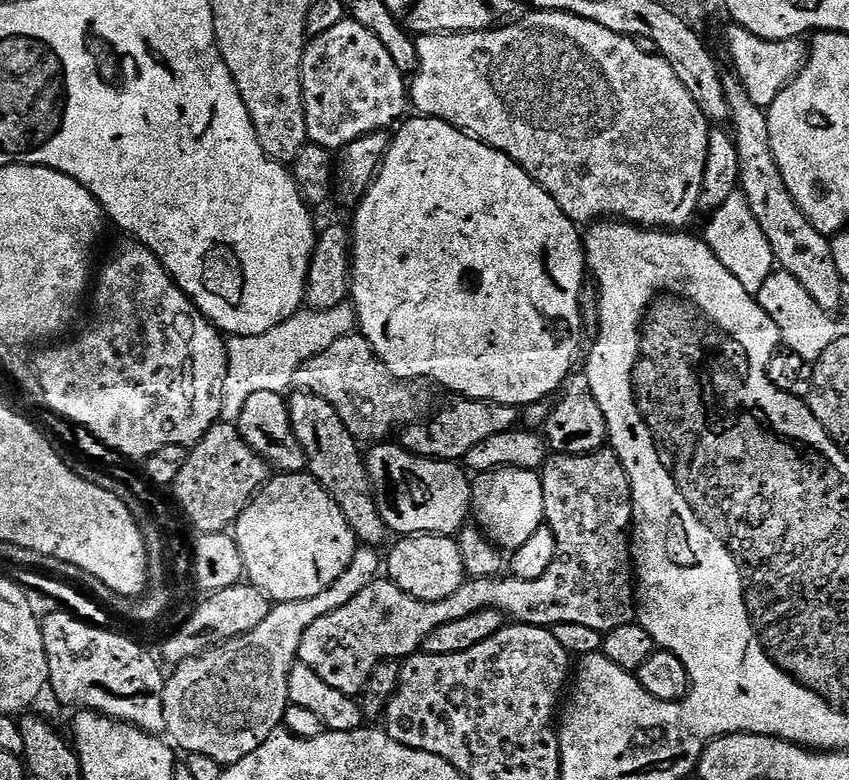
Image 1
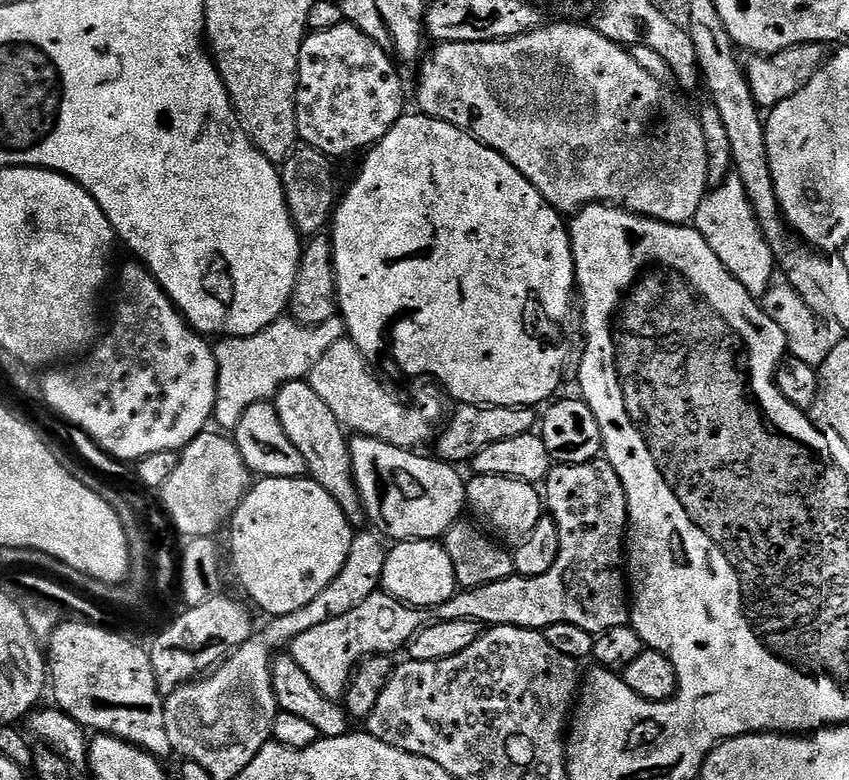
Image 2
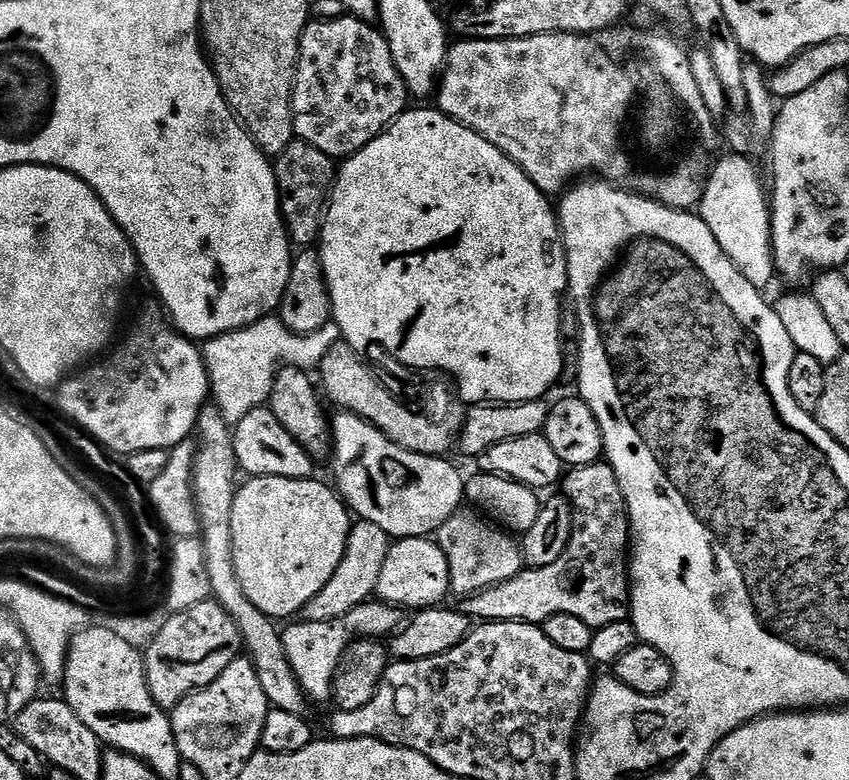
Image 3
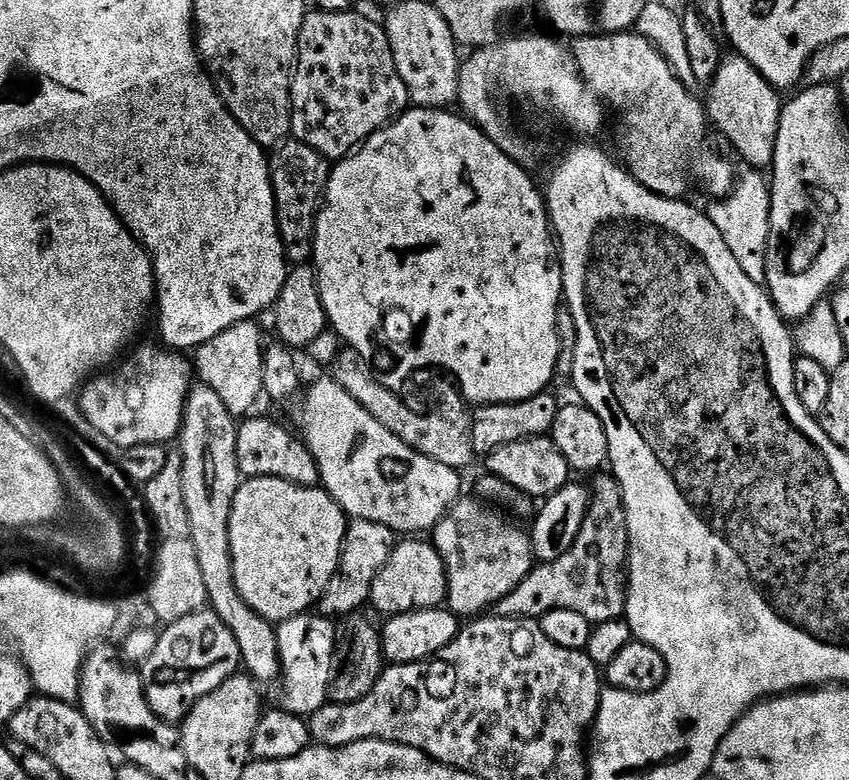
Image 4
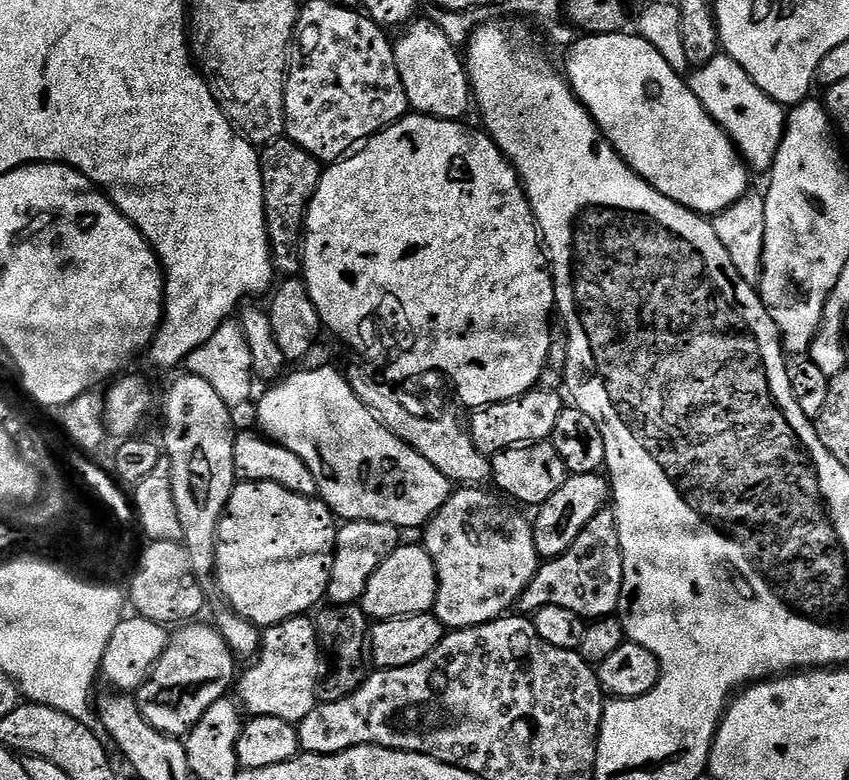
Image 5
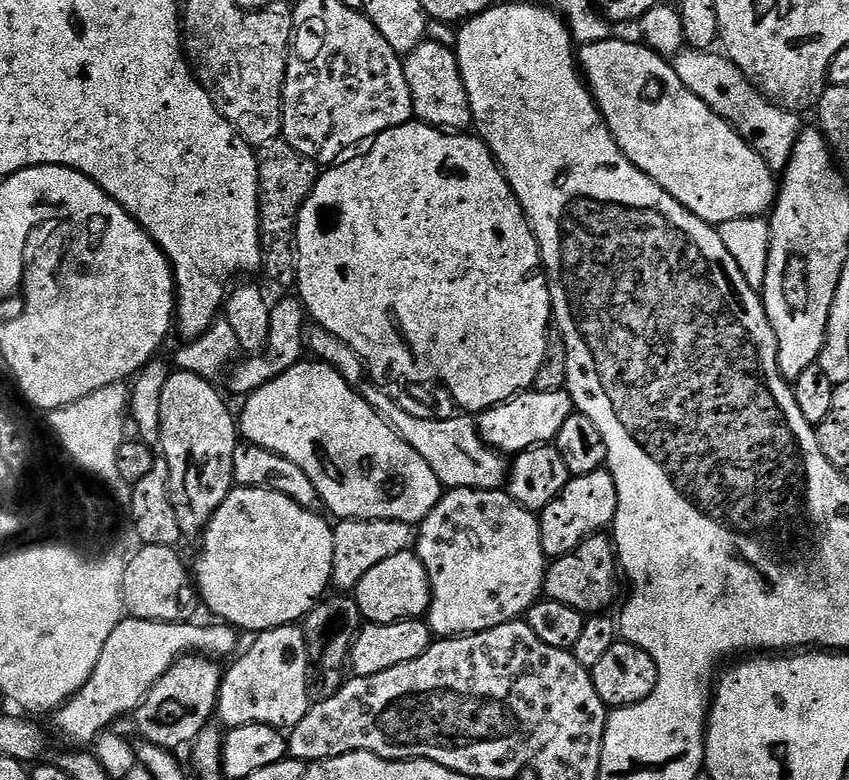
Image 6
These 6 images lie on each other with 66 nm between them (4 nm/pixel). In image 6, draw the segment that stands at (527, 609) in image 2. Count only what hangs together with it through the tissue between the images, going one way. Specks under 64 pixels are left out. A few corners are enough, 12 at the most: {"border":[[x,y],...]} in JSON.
{"border":[[608,534],[553,559],[543,595],[585,614],[616,596],[618,553]]}

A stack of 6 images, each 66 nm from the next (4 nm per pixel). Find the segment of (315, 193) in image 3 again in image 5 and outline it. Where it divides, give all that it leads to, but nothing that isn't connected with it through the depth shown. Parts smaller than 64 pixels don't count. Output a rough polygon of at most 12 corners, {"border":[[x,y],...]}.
{"border":[[287,138],[259,154],[272,264],[304,270],[322,165]]}

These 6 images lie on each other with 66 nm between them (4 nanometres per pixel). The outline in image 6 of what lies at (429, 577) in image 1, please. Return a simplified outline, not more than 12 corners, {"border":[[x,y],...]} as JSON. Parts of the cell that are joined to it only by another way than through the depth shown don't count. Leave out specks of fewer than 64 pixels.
{"border":[[415,551],[378,562],[354,589],[370,624],[421,619],[432,605]]}

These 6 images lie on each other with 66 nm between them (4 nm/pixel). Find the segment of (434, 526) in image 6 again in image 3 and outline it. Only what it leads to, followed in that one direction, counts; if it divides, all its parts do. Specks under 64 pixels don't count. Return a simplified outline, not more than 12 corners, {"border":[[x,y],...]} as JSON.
{"border":[[476,510],[434,539],[450,589],[473,596],[518,575],[521,545]]}

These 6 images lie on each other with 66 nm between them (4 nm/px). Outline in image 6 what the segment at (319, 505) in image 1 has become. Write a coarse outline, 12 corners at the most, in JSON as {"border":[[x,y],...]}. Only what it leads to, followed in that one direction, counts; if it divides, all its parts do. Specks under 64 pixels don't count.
{"border":[[233,487],[194,583],[217,621],[303,621],[332,583],[334,528]]}

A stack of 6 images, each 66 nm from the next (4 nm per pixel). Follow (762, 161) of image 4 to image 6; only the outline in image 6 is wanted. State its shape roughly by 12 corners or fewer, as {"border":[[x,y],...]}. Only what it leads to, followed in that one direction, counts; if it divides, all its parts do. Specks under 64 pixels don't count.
{"border":[[683,50],[689,90],[783,173],[801,117],[772,103],[727,55]]}

